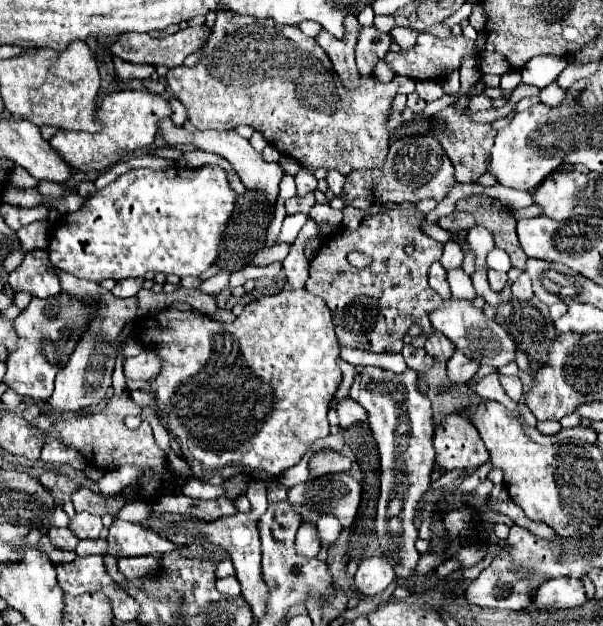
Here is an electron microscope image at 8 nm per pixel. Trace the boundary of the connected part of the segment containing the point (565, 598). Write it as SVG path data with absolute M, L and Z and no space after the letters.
M558 577L542 583L532 599L540 609L564 609L582 605L586 601L586 593L580 579Z

